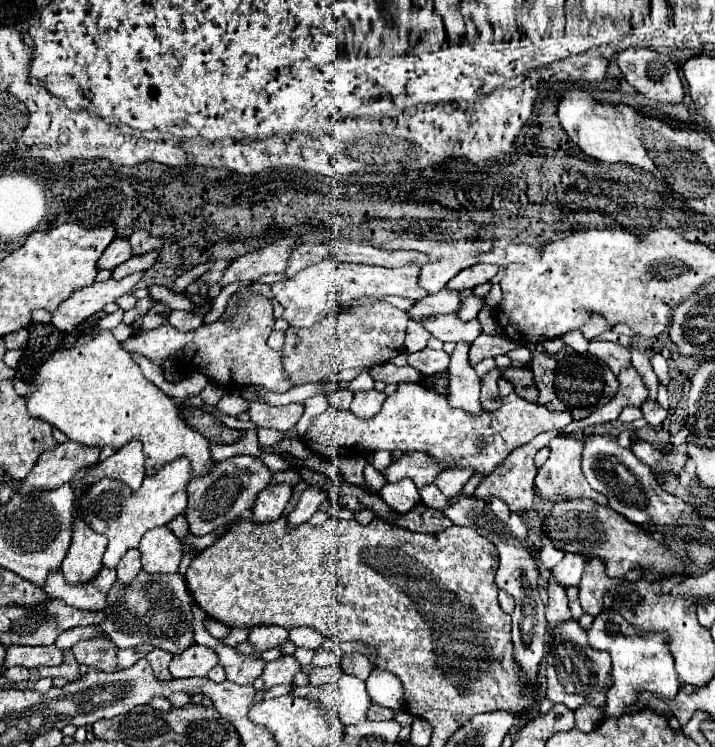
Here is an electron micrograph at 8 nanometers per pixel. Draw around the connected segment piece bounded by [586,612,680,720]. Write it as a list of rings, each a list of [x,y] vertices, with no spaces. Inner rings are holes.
[[[600,612],[592,626],[588,628],[588,642],[596,650],[606,650],[612,656],[612,686],[606,690],[606,702],[602,704],[602,716],[604,718],[620,718],[628,714],[626,710],[636,704],[644,702],[644,710],[652,710],[660,714],[662,718],[670,720],[672,710],[666,704],[666,700],[676,698],[680,684],[676,680],[674,670],[674,658],[670,656],[670,650],[666,646],[666,640],[662,634],[642,634],[636,632],[630,624],[610,624],[610,612]]]

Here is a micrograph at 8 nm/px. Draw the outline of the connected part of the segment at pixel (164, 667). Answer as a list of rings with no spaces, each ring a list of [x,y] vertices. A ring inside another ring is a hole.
[[[154,648],[152,652],[146,654],[146,658],[148,658],[148,662],[152,664],[154,674],[156,674],[158,680],[170,680],[170,678],[172,678],[170,672],[168,672],[168,664],[170,664],[170,660],[172,660],[172,654],[170,654],[170,652],[160,650],[160,648]]]

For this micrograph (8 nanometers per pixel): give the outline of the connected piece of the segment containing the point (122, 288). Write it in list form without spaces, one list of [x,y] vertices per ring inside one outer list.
[[[136,272],[134,276],[126,276],[122,280],[106,280],[74,292],[74,296],[66,298],[52,312],[52,324],[56,328],[62,328],[64,334],[80,338],[82,324],[92,314],[100,312],[108,302],[116,302],[120,296],[128,294],[140,278],[142,278],[142,272]]]

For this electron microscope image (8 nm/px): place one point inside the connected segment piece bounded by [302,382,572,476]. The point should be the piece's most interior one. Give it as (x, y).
(414, 419)

